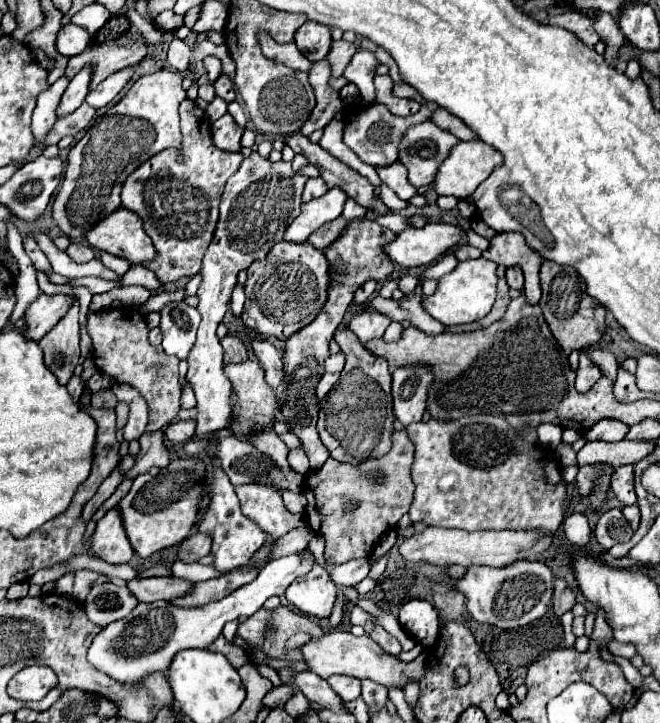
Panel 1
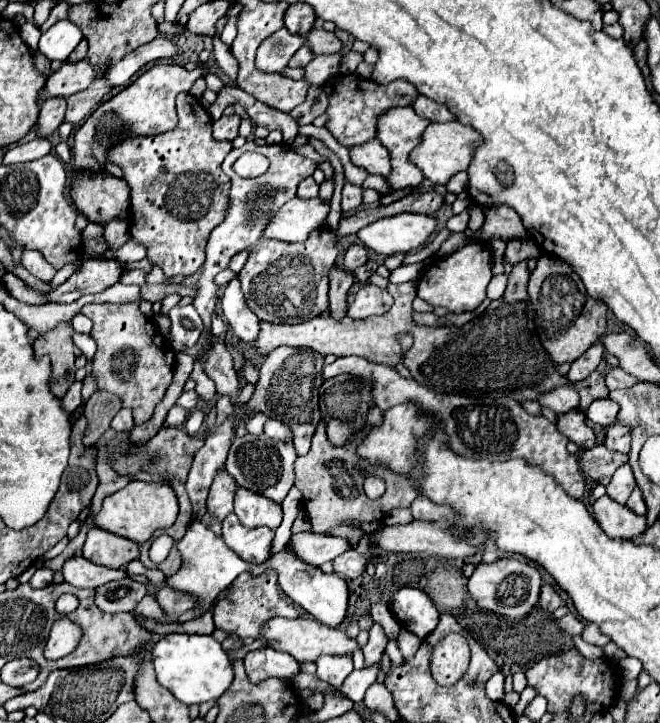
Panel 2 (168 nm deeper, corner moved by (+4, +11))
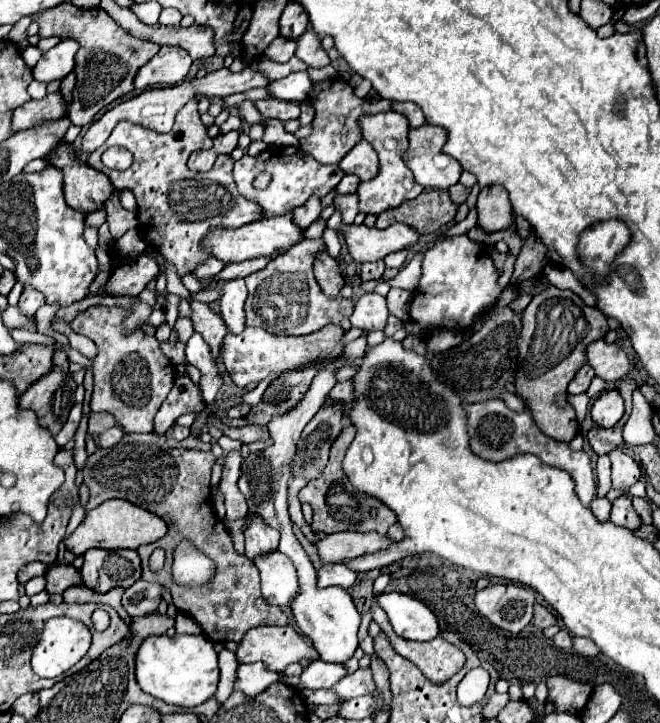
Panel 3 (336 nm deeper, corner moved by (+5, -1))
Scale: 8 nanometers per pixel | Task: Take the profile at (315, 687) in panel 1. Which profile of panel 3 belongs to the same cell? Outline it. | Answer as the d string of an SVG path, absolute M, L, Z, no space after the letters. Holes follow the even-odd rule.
M261 662L239 664L233 690L239 690L247 696L257 696L257 692L263 692L269 684L273 684L277 680L281 680L281 674L269 672Z

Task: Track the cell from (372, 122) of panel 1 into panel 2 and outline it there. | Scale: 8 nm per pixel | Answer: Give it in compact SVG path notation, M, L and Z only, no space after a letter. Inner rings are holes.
M356 74L350 76L340 76L336 82L332 78L330 82L330 94L328 94L328 124L326 128L330 134L344 146L362 146L378 136L378 116L388 112L390 108L398 106L412 106L414 100L418 98L418 90L414 84L408 80L394 80L390 84L376 84L372 80L364 80Z

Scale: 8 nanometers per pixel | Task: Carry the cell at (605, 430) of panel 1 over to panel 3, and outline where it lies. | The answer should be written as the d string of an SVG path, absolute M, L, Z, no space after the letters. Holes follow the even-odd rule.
M617 390L601 392L599 398L591 406L591 418L601 428L615 426L621 420L623 412L625 412L625 404L623 404L623 398Z

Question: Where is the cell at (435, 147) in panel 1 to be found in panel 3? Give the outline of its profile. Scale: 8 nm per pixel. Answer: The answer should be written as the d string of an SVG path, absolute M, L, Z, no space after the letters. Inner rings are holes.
M389 110L389 112L379 112L379 114L363 114L359 118L359 128L363 138L375 148L377 156L379 156L379 172L375 178L361 182L357 188L359 194L359 212L363 214L379 214L387 208L395 208L405 200L413 200L423 192L421 184L415 184L413 174L409 172L407 164L403 162L403 152L409 144L407 140L407 132L409 132L409 124L405 120L405 116Z

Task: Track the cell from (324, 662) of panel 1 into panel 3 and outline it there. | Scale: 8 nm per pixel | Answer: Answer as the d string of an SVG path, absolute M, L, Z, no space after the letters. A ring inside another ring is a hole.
M257 626L239 642L235 656L239 662L263 662L271 672L283 672L287 664L301 658L317 660L313 646L291 626Z

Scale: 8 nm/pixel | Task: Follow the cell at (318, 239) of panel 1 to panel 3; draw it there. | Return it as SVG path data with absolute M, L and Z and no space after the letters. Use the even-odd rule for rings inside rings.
M427 190L415 200L403 202L397 210L397 220L403 216L403 224L417 230L417 234L433 234L455 220L457 204L451 202L447 190Z

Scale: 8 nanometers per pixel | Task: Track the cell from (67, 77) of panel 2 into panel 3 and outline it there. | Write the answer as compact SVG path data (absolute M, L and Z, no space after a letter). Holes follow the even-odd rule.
M47 94L41 100L29 100L27 104L19 106L13 112L13 120L11 120L11 130L13 132L21 132L25 128L35 128L39 124L51 122L51 120L59 120L65 114L65 102L61 100L61 94Z

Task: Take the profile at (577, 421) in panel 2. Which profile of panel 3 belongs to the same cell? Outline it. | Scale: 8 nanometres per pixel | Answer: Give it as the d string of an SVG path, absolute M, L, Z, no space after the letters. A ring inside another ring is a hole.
M555 286L545 288L533 296L531 304L523 312L523 328L517 344L517 372L515 394L523 400L531 412L537 428L561 442L571 442L579 432L573 406L567 402L567 384L577 370L587 362L585 348L589 342L603 338L607 332L607 318L599 308L589 308L571 290L559 290Z

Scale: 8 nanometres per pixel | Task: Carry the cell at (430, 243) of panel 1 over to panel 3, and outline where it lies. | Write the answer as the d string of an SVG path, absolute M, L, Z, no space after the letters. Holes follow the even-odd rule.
M337 210L327 220L327 228L343 232L345 244L349 248L349 254L357 264L383 260L391 252L415 246L417 240L419 240L419 234L413 232L405 224L391 224L385 230L367 228L365 224L361 224L361 226L349 224L347 226L347 224L343 224L341 212L337 212Z

